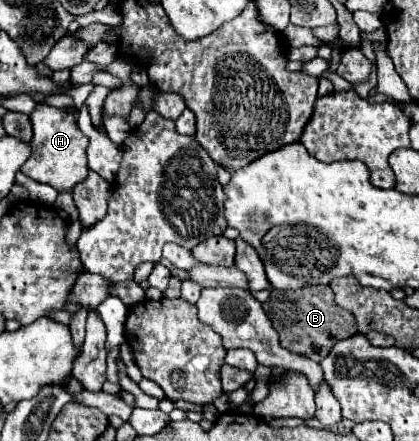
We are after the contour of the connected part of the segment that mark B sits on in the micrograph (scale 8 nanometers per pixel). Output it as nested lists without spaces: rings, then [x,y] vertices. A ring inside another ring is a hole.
[[[312,285],[298,291],[272,289],[268,301],[264,301],[262,307],[280,335],[280,345],[294,353],[308,355],[318,363],[330,353],[330,347],[334,347],[338,339],[358,333],[354,315],[334,303],[334,295],[328,285]]]

